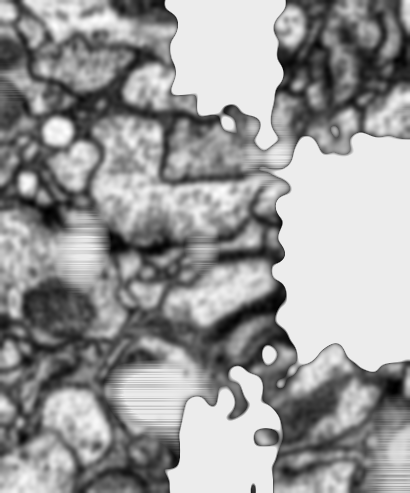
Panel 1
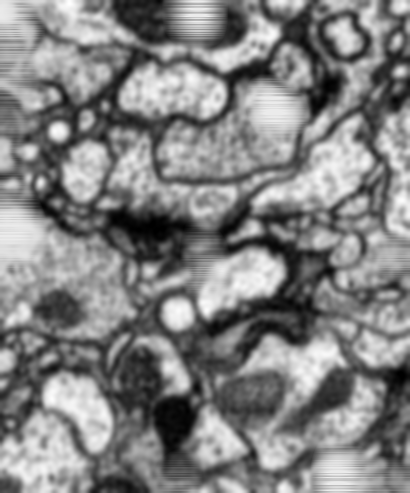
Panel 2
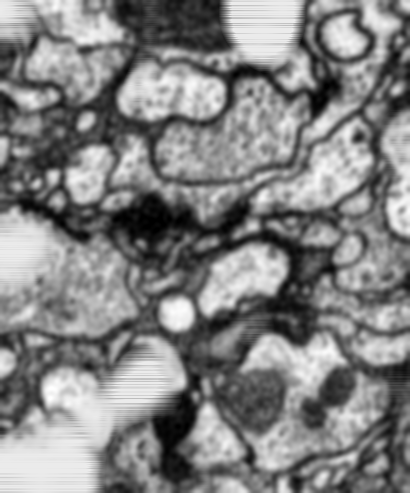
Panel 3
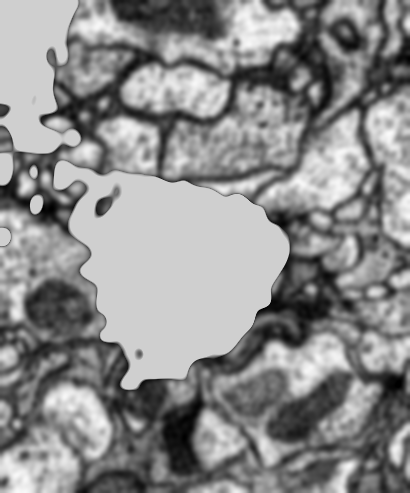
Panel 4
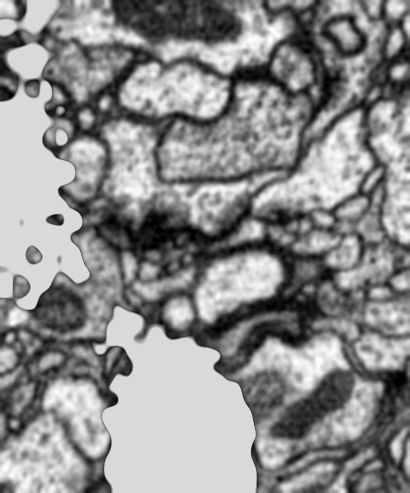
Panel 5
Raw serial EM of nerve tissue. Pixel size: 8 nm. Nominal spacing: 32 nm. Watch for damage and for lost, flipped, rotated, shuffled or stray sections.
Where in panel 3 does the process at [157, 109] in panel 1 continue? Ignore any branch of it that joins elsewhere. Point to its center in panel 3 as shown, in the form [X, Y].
[150, 93]

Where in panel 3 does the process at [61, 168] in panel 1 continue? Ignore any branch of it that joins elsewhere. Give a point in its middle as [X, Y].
[86, 172]

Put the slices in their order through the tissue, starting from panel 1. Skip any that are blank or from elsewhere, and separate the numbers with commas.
1, 4, 5, 2, 3

